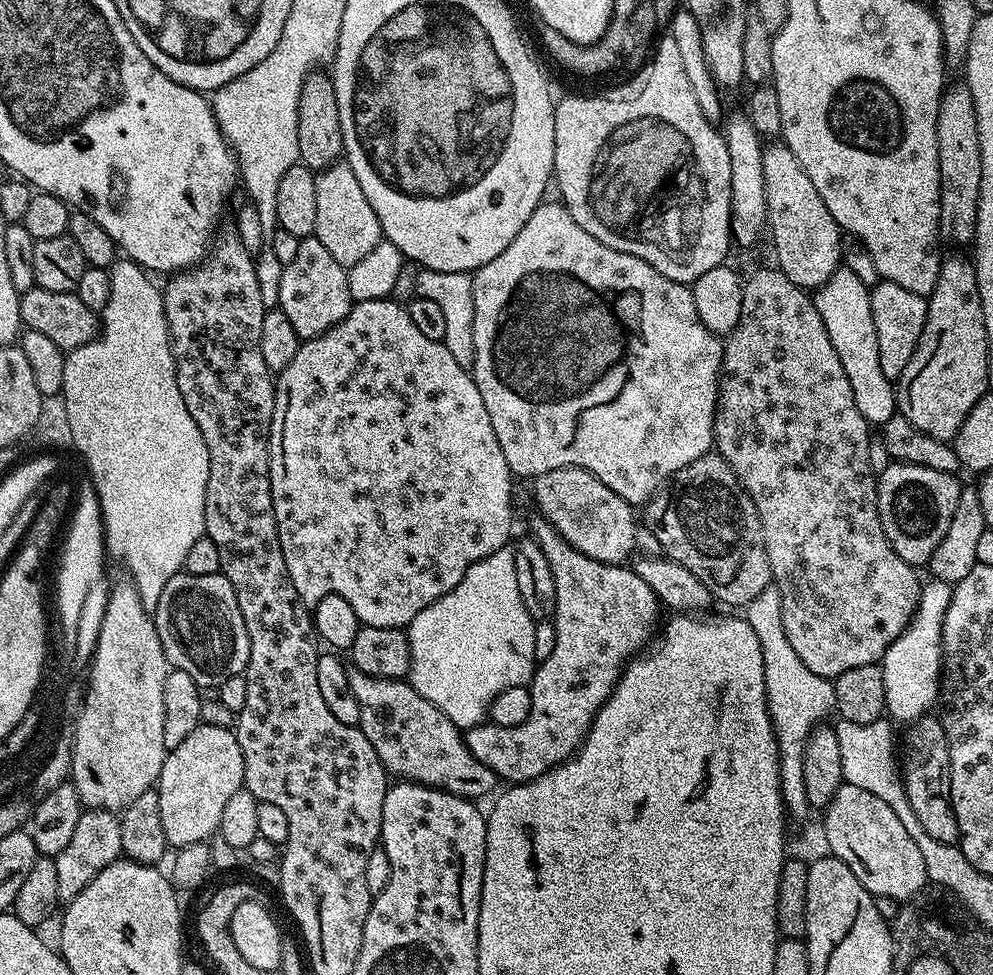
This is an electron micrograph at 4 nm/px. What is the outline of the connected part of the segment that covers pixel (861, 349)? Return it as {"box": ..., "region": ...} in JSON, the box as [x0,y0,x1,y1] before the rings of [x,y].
{"box":[814,266,897,426],"region":[[[843,266],[836,269],[836,273],[815,289],[814,299],[816,309],[822,318],[822,326],[826,326],[826,334],[830,334],[830,342],[834,342],[834,350],[838,350],[838,358],[842,362],[842,370],[846,370],[846,378],[850,378],[850,390],[854,390],[854,402],[862,418],[868,420],[869,425],[883,426],[890,417],[897,415],[896,390],[893,381],[882,374],[882,362],[878,358],[878,334],[874,330],[874,314],[872,313],[872,294],[869,285],[854,274],[854,270]]]}

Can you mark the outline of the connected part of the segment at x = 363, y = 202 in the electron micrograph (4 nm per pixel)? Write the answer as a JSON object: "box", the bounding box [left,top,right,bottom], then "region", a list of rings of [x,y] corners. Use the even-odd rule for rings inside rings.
{"box":[314,162,383,270],"region":[[[337,162],[322,172],[317,173],[315,180],[317,191],[317,221],[314,235],[322,242],[338,264],[346,270],[356,265],[374,250],[383,239],[381,223],[373,206],[366,199],[358,178],[346,162]]]}

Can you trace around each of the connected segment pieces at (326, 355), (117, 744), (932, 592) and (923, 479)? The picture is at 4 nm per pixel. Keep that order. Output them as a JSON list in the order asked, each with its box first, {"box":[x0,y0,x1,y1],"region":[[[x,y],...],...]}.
[{"box":[268,298,514,611],"region":[[[392,298],[355,301],[342,322],[301,343],[290,366],[278,373],[274,383],[276,401],[268,435],[270,490],[282,558],[302,603],[315,606],[327,596],[368,596],[368,584],[364,584],[368,576],[364,576],[364,568],[384,568],[384,596],[400,596],[400,600],[412,600],[412,596],[416,596],[416,608],[422,611],[439,596],[445,596],[451,588],[458,586],[474,562],[494,554],[509,543],[514,477],[508,468],[506,454],[502,454],[502,446],[498,446],[498,434],[494,434],[494,426],[490,426],[486,402],[482,402],[482,394],[478,394],[471,371],[454,362],[443,342],[426,338],[426,334],[414,326],[414,318],[410,318],[403,303]]]},{"box":[70,578,170,810],"region":[[[123,578],[111,585],[108,589],[108,605],[106,614],[102,618],[102,630],[98,634],[96,643],[96,653],[92,655],[90,661],[90,671],[88,676],[88,693],[83,693],[82,707],[75,720],[75,744],[72,750],[72,767],[70,769],[71,783],[75,784],[76,790],[80,795],[80,803],[88,810],[123,810],[138,798],[138,794],[146,794],[159,781],[160,771],[164,765],[166,755],[166,745],[162,738],[162,726],[164,725],[164,707],[162,706],[162,686],[166,682],[170,665],[168,659],[164,657],[162,642],[158,638],[156,621],[153,613],[142,606],[142,598],[138,598],[138,590],[133,586],[131,579]]]},{"box":[882,579,953,722],"region":[[[929,579],[920,589],[920,601],[904,633],[885,650],[882,667],[886,682],[886,712],[893,721],[910,722],[929,711],[940,696],[940,677],[944,659],[942,626],[952,601],[953,585]]]},{"box":[876,463,961,566],"region":[[[889,463],[888,469],[879,473],[878,483],[876,485],[876,501],[878,502],[878,510],[882,518],[882,530],[886,530],[886,538],[890,542],[890,546],[894,546],[894,550],[898,554],[898,558],[902,558],[907,564],[913,566],[927,565],[929,558],[934,554],[934,550],[938,550],[938,542],[942,542],[942,538],[946,534],[946,529],[950,527],[950,518],[954,518],[954,506],[958,506],[958,498],[960,497],[961,481],[958,482],[956,476],[951,476],[945,472],[938,470],[930,470],[926,466],[914,466],[913,464]]]}]

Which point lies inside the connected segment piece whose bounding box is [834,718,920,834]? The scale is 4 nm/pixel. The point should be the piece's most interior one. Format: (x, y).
(866, 749)

